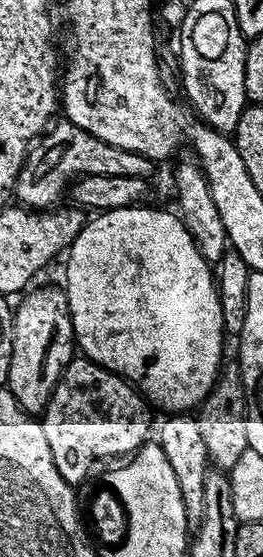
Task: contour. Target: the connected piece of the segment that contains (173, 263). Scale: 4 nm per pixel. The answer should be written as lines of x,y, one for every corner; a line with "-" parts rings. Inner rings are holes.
145,206
124,207
94,214
77,235
72,246
69,247
67,251
69,264
65,267
63,290
69,297
69,316
73,319
73,338
84,358
90,359
92,363
98,363
99,366
113,371
122,379
132,383
154,408
156,408
155,406
166,407
166,412
169,413
189,413
209,396
209,391
223,371
221,354
224,353
225,342
227,342
227,336
223,329
223,309
219,305
217,284
211,265
199,253
199,249
189,230
185,228
180,214
174,213
172,210
170,210
171,212
156,211
153,207

